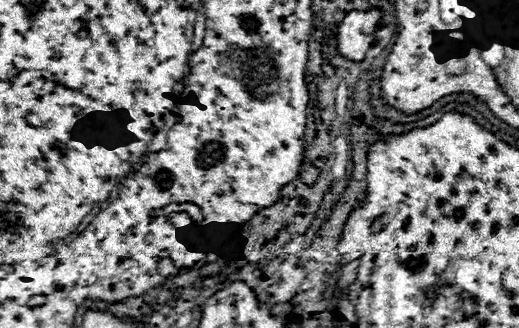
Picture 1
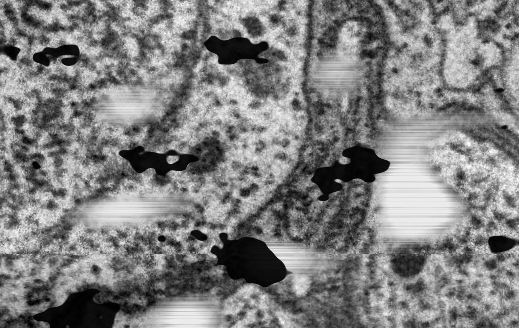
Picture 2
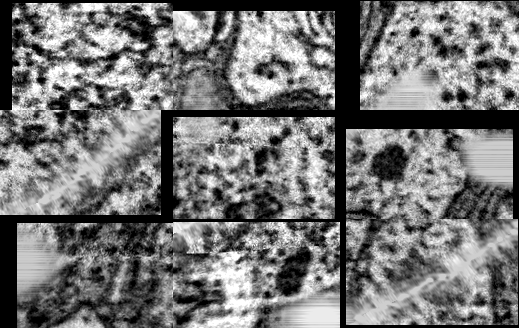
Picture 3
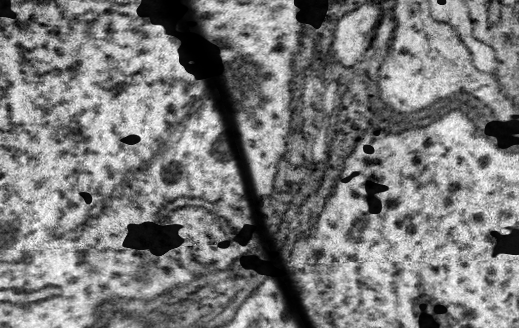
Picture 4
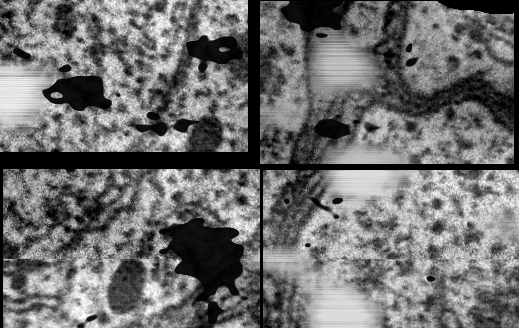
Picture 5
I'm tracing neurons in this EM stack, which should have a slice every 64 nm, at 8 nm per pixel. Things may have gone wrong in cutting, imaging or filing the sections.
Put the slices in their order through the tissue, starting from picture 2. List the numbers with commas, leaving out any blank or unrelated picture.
2, 1, 4, 3, 5

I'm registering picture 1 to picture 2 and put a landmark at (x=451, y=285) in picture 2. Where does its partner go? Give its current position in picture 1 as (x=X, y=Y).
(x=452, y=285)

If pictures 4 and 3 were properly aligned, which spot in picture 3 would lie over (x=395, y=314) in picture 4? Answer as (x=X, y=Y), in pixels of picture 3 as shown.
(x=236, y=198)

